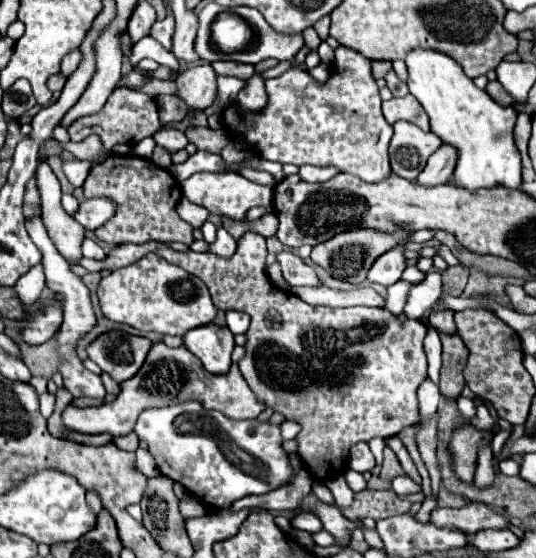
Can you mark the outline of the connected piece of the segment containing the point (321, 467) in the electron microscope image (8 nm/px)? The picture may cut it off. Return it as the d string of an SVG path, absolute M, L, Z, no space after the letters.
M246 232L238 240L238 248L232 258L222 258L212 252L196 254L192 250L182 254L162 242L144 242L118 244L104 260L82 258L78 264L82 264L88 272L118 270L150 252L156 252L168 262L182 266L186 272L198 276L208 286L216 308L223 311L238 310L252 316L252 324L246 332L246 356L238 362L240 372L254 396L260 398L266 408L282 414L284 420L294 420L300 424L300 432L294 440L298 442L298 456L314 480L328 480L342 474L348 466L348 450L356 442L396 436L404 426L416 424L420 420L416 390L426 378L428 368L424 352L424 338L428 328L422 322L398 322L386 308L310 306L298 296L276 288L266 274L266 238L256 232Z

